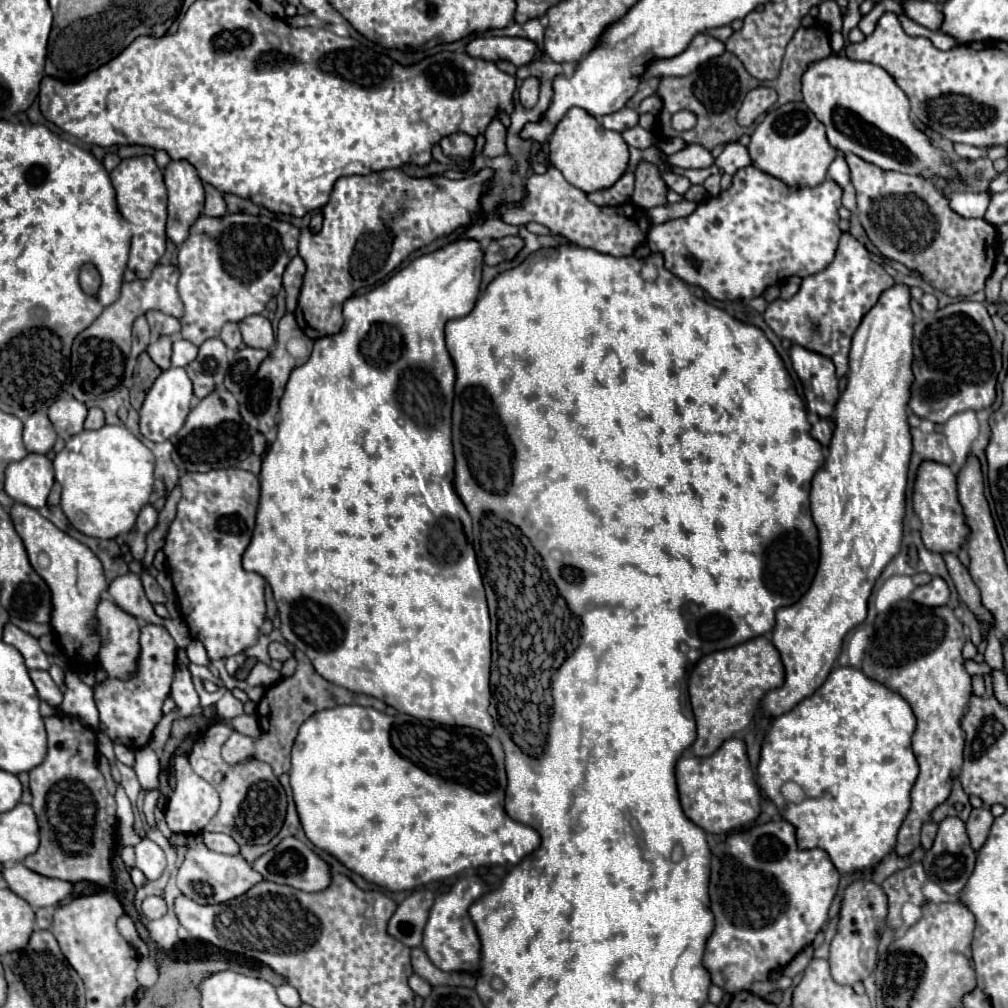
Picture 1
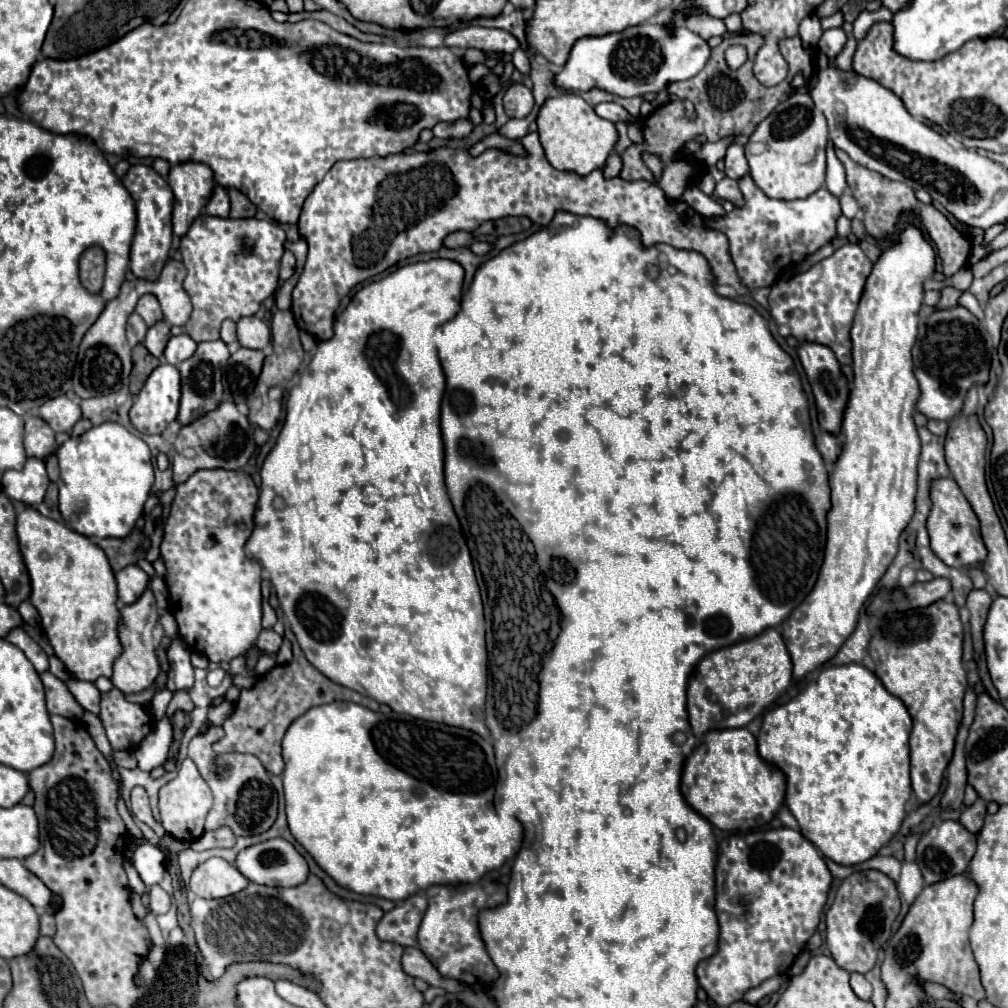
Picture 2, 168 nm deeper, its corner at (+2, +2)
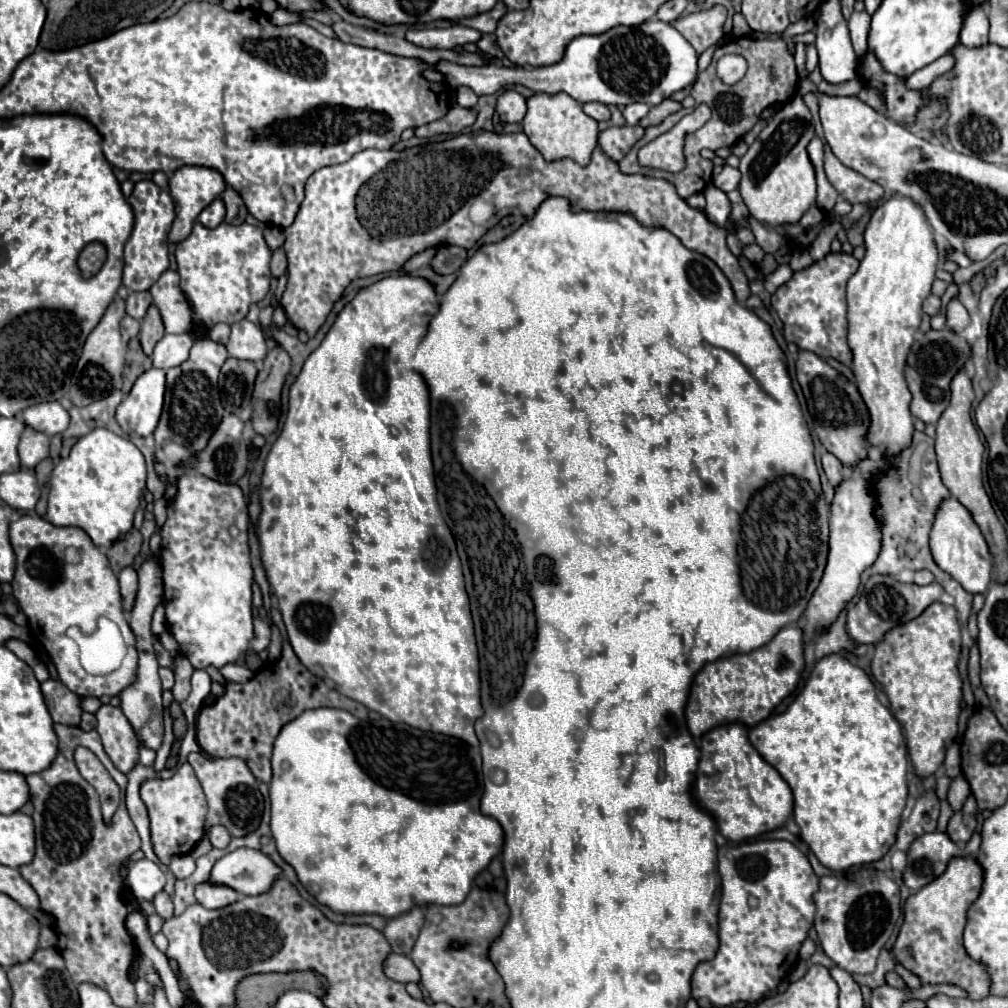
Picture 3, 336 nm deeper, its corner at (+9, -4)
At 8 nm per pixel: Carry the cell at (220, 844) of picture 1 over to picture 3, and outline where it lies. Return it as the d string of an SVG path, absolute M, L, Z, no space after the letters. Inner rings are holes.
M214 826L214 830L210 830L210 842L214 848L226 848L230 842L230 834L224 826Z

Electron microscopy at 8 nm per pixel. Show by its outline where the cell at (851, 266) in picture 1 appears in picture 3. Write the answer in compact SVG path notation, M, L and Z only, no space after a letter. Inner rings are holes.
M830 252L822 260L814 262L812 266L808 266L800 272L794 272L792 278L772 294L770 302L772 302L772 308L776 310L778 318L784 324L782 332L784 332L786 342L794 342L800 350L816 352L822 358L834 358L846 366L852 364L852 352L846 342L846 328L848 328L848 322L846 322L846 282L852 278L852 274L858 270L858 266L860 266L860 262L852 254Z

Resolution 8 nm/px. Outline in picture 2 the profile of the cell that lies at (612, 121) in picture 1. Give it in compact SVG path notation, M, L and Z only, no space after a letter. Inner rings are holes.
M603 102L603 104L597 104L595 106L595 112L601 116L601 118L605 118L605 120L609 120L609 122L621 122L621 120L625 120L625 122L629 122L629 120L633 120L629 114L627 114L627 110L623 108L623 106L619 106L619 104L615 104L615 102Z

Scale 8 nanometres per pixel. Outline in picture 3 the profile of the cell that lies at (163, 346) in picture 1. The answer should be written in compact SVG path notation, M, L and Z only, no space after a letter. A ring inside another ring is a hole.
M150 306L146 318L142 320L142 328L140 328L140 334L138 334L138 340L142 344L142 350L144 354L152 354L156 342L164 336L164 324L162 324L162 318L158 314L158 308L156 306Z

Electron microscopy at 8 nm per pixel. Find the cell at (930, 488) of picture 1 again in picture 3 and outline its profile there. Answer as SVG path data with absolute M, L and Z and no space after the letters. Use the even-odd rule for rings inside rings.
M952 496L942 500L942 504L938 506L936 520L930 530L930 552L934 556L934 562L946 574L950 574L956 582L960 582L964 590L968 590L972 594L986 590L990 574L992 574L992 556L988 552L986 540L984 540L980 528L976 526L976 522L972 520L970 512Z

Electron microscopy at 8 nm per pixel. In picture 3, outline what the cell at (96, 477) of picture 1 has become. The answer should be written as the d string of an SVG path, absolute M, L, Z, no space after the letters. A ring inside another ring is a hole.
M94 428L80 438L50 476L46 520L54 526L78 526L98 548L112 546L132 528L140 494L146 488L146 462L128 440L106 428Z

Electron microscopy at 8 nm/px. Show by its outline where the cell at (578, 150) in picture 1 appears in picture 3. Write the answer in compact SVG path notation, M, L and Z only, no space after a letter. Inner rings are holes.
M560 92L554 96L548 94L534 94L528 98L528 112L522 120L524 134L532 142L532 146L544 156L544 160L554 162L562 158L572 158L580 166L590 162L594 148L598 146L598 122L582 112L582 106L570 98L568 94Z

